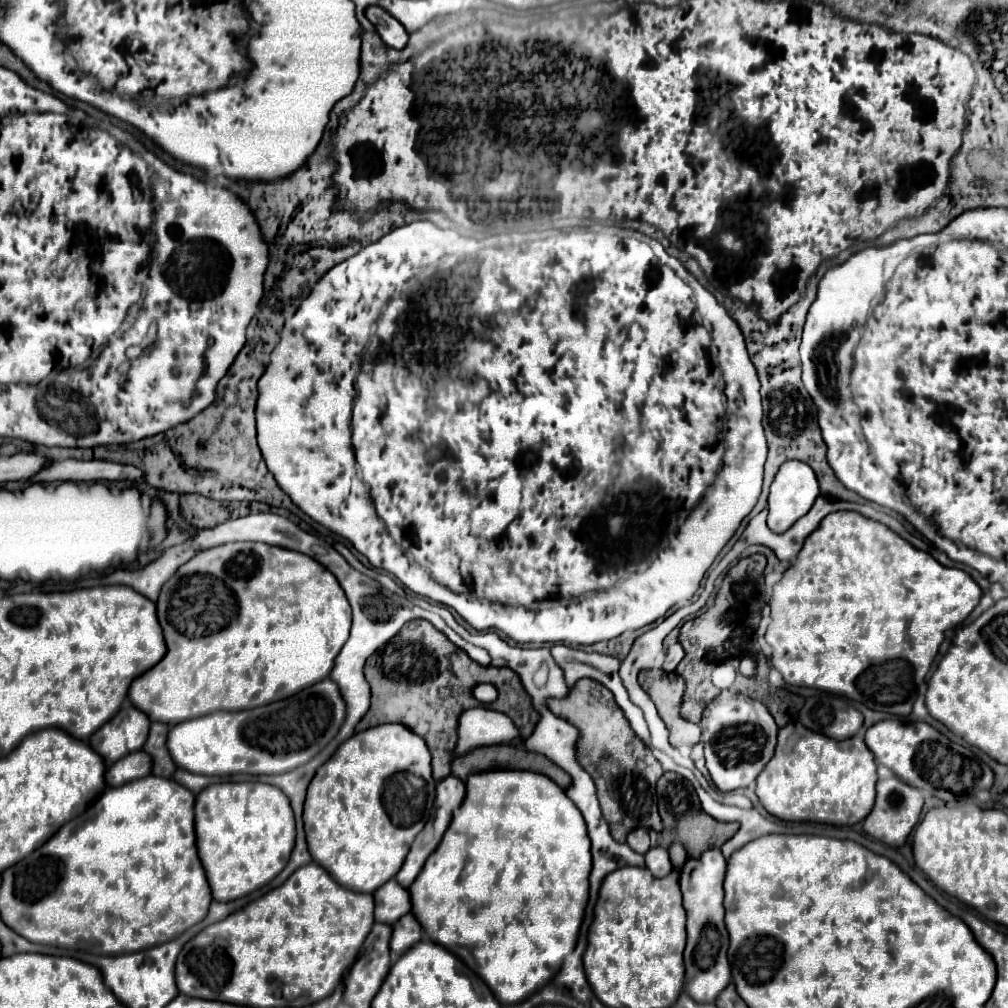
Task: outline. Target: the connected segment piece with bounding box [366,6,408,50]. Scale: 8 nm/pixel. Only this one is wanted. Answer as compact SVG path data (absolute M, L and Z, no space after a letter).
M370 6L366 8L366 18L374 24L376 32L380 34L380 38L392 46L392 48L404 48L408 42L408 32L402 28L402 24L390 16L386 10L382 10L380 6Z

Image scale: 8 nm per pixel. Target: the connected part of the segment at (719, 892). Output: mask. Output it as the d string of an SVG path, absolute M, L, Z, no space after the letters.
M706 850L698 860L696 868L690 872L690 860L684 864L680 872L680 890L684 900L684 910L688 914L686 922L686 950L684 950L684 992L700 1004L712 1004L718 994L730 982L730 964L728 964L728 932L724 926L724 874L726 874L726 858L720 850Z

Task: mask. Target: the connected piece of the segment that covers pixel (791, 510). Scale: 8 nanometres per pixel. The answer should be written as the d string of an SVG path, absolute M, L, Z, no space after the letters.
M798 460L784 462L770 486L768 528L774 532L788 530L818 498L820 488L814 470Z

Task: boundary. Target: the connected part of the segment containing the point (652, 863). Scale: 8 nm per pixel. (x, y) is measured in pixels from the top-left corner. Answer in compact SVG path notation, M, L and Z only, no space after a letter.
M650 848L646 852L646 868L656 876L656 878L664 878L672 872L672 864L670 864L670 856L664 848Z

